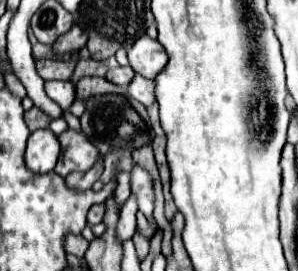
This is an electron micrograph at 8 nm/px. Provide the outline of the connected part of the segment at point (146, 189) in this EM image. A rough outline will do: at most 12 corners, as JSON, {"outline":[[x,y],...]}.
{"outline":[[140,164],[132,168],[138,210],[154,222],[154,176]]}

